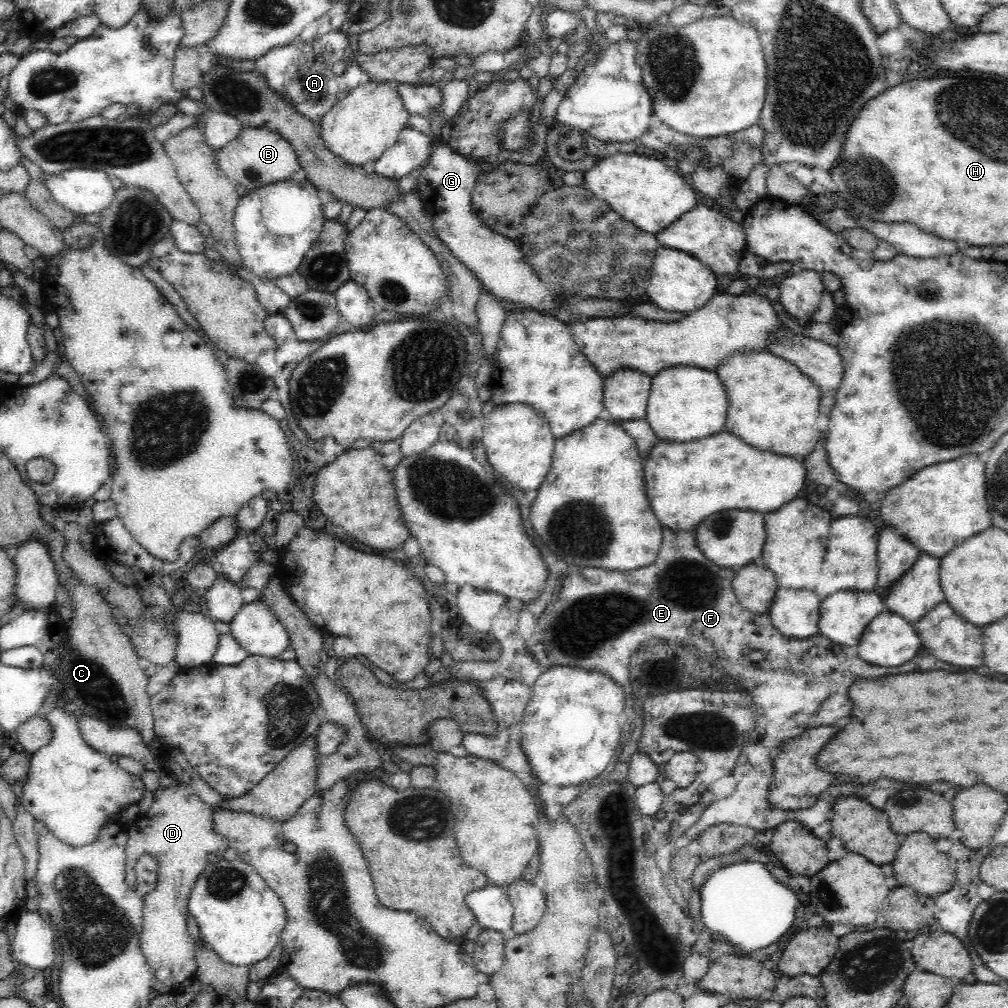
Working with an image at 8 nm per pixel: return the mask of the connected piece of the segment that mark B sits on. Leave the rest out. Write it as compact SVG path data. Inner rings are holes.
M265 128L242 129L238 137L220 148L214 148L214 151L216 163L223 174L234 185L244 186L248 191L286 180L302 170L292 145L279 133Z

